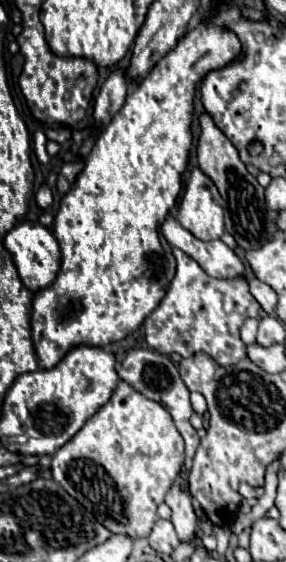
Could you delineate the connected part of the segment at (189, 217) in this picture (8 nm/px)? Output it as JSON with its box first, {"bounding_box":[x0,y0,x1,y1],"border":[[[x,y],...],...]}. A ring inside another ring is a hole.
{"bounding_box":[178,168,224,240],"border":[[[194,168],[186,178],[184,194],[178,202],[178,222],[190,230],[200,240],[214,240],[224,234],[224,212],[222,212],[222,196],[216,190],[216,184],[200,170]]]}

